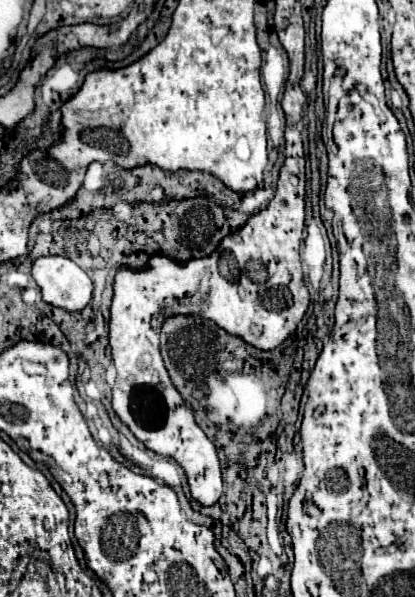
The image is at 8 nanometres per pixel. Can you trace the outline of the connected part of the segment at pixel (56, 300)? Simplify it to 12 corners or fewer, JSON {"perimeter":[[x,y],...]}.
{"perimeter":[[66,256],[32,266],[42,300],[80,312],[90,277]]}

